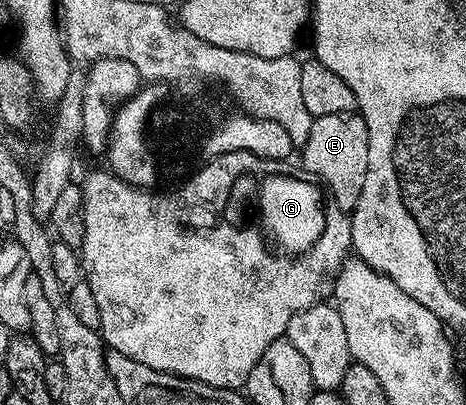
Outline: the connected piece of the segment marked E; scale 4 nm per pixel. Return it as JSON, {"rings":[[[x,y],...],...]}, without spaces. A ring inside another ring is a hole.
{"rings":[[[359,113],[328,115],[314,119],[307,141],[300,144],[301,163],[314,180],[322,179],[342,212],[352,212],[367,177],[367,125]]]}

